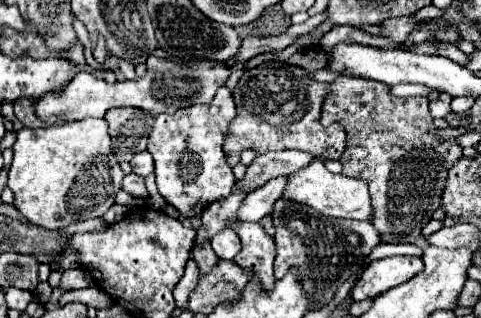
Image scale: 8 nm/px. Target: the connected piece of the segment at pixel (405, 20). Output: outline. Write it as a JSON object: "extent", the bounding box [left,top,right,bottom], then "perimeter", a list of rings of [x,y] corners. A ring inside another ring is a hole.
{"extent":[380,17,420,41],"perimeter":[[[396,17],[396,19],[386,19],[384,23],[380,23],[384,27],[382,35],[392,37],[396,41],[404,41],[408,37],[408,33],[418,25],[420,21],[414,21],[412,17]]]}

